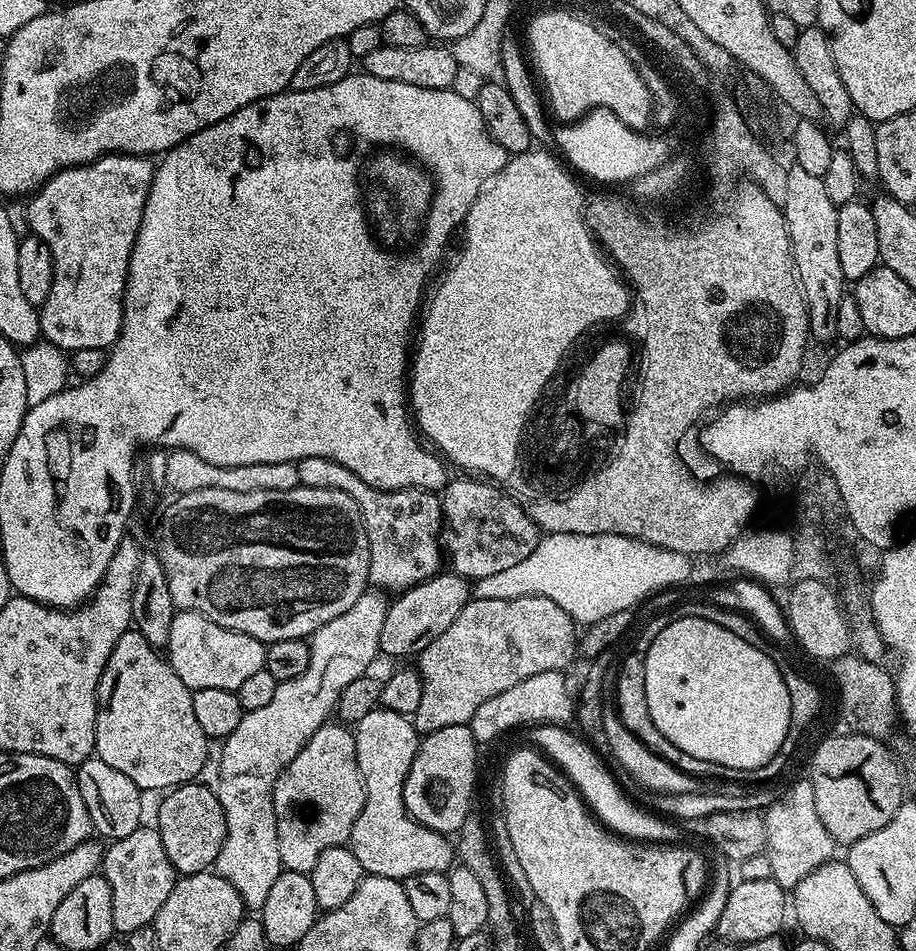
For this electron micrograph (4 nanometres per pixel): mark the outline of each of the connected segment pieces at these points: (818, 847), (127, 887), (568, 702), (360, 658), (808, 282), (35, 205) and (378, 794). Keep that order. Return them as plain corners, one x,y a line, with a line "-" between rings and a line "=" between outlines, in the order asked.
797,779
789,785
783,794
775,797
763,813
766,826
766,851
770,858
772,879
785,890
791,890
806,878
818,866
828,863
837,855
836,840
822,826
822,818
818,818
818,805
814,802
814,786
811,779
=
141,826
134,834
113,840
107,847
102,852
102,875
110,884
115,931
130,934
149,927
178,879
176,867
166,858
160,831
154,826
=
543,672
534,674
534,678
526,678
518,682
518,686
510,686
510,690
502,690
502,694
494,694
494,698
482,702
478,710
474,710
474,718
470,725
474,738
481,744
488,744
495,736
516,728
519,724
527,726
567,725
574,716
574,696
568,693
568,684
564,681
565,673
=
365,590
358,598
358,602
354,602
354,606
350,606
350,610
346,610
346,614
338,614
338,618
326,622
326,626
322,626
316,632
312,633
310,637
310,666
306,666
306,670
302,670
302,674
298,674
298,678
281,680
278,690
274,690
274,698
272,701
266,706
260,707
258,710
245,712
242,722
238,722
238,727
234,730
234,734
224,737
222,741
222,747
224,747
224,749
220,752
220,777
217,778
216,784
214,783
214,791
218,798
218,802
222,802
224,813
226,814
226,838
222,842
222,850
218,850
218,858
214,865
214,872
224,878
230,886
234,886
234,890
241,896
241,902
243,902
245,909
263,909
266,898
270,895
270,889
274,887
274,882
279,878
282,871
280,855
278,854
278,826
276,825
274,802
272,801
276,780
282,774
284,767
296,757
298,750
302,750
302,746
306,746
308,739
311,738
322,725
329,723
330,717
335,713
336,703
342,694
342,690
346,690
346,686
350,686
350,682
354,682
358,678
365,676
369,669
371,669
368,667
375,662
376,656
379,657
381,655
380,639
382,638
382,622
384,621
384,615
388,612
389,603
389,599
385,596
383,591
=
793,163
787,167
786,202
782,206
784,221
790,234
792,257
795,259
796,275
800,278
800,288
808,303
808,331
820,340
837,339
838,302
846,294
846,281
838,257
838,206
830,201
823,177
809,174
802,166
=
100,156
89,164
78,164
55,172
27,201
31,235
42,238
42,242
50,246
50,254
54,258
54,286
50,286
50,298
46,298
46,302
38,308
40,335
65,354
90,347
108,350
120,336
130,254
142,226
153,171
153,161
146,156
=
378,706
354,725
358,770
364,775
364,805
354,830
350,847
354,858
369,876
394,878
403,882
407,876
427,872
447,873
454,864
454,844
443,832
422,826
406,810
404,783
406,774
420,748
421,733
409,717

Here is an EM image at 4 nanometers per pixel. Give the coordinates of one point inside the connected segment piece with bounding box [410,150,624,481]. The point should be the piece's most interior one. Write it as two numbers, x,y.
527,280

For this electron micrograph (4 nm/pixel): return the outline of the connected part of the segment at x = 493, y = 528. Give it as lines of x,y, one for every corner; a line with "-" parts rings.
480,478
468,479
472,480
449,479
443,489
442,548
451,571
475,582
522,562
538,546
542,532
503,488

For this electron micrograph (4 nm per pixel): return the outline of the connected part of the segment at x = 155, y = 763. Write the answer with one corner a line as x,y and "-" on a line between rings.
139,630
124,632
122,638
118,638
118,646
114,646
114,654
110,654
110,662
106,662
106,670
98,686
94,726
95,759
114,766
114,770
126,774
126,778
130,778
130,782
142,790
171,790
180,784
193,783
208,760
210,741
206,734
202,734
202,726
198,726
192,694
193,689
184,685
182,678
174,674
167,659
152,648
150,642
146,642

